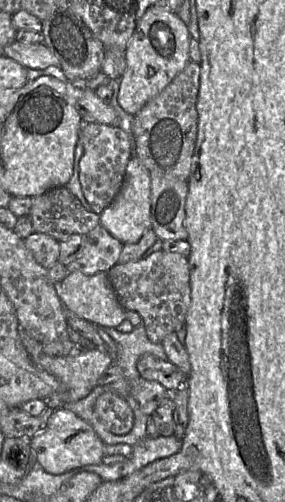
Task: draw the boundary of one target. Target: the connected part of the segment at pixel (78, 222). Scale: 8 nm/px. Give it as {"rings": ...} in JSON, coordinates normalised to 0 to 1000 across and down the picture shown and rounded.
{"rings":[[[232,371],[193,373],[144,388],[112,392],[102,430],[119,462],[168,466],[204,480],[253,468],[302,468],[351,448],[347,428],[295,414],[277,396]]]}

